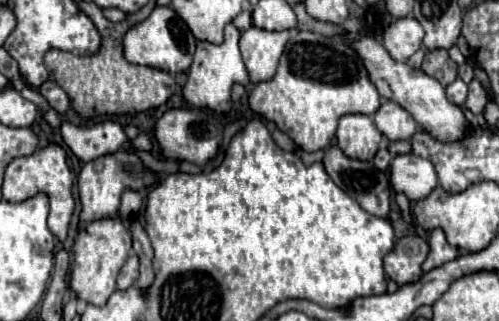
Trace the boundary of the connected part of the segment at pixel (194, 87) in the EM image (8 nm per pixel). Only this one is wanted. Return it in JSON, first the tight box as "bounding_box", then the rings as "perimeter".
{"bounding_box":[183,24,249,112],"perimeter":[[[227,24],[223,44],[209,44],[209,42],[197,44],[195,62],[191,64],[191,70],[187,72],[187,82],[183,86],[183,98],[185,102],[197,108],[209,108],[213,112],[229,112],[231,110],[231,86],[235,82],[247,84],[249,76],[247,76],[247,68],[239,52],[239,30],[233,24]]]}

